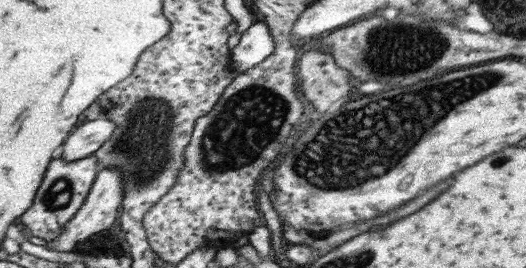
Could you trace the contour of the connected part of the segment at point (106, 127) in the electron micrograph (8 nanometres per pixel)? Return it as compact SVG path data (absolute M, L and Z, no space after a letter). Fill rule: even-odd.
M100 115L94 120L84 120L70 138L60 149L59 154L64 160L77 161L94 155L106 144L110 138L113 138L113 132L117 128L117 124L110 119Z

